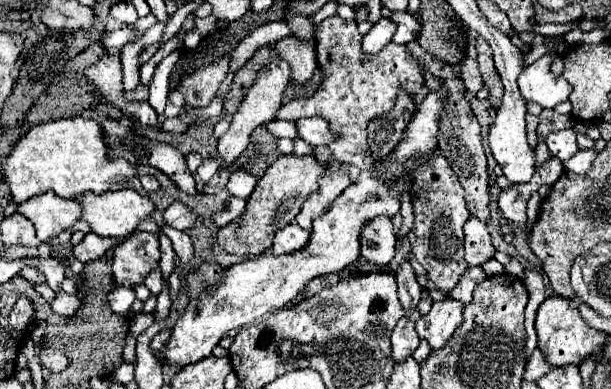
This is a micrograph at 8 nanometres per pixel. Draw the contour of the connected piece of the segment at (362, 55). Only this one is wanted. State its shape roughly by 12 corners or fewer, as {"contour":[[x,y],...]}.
{"contour":[[355,20],[315,28],[323,82],[277,120],[319,116],[335,160],[361,170],[365,130],[423,86],[407,46],[367,54]]}

